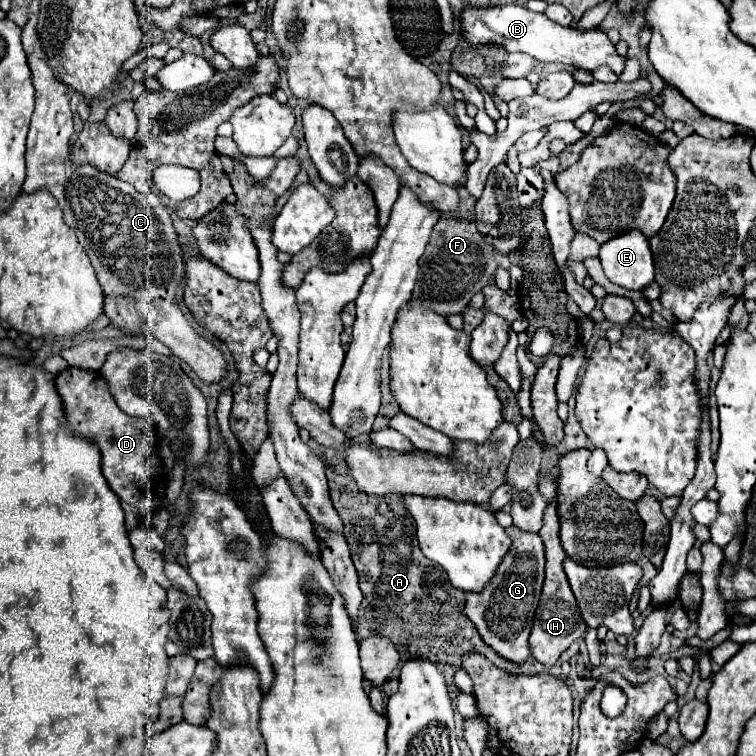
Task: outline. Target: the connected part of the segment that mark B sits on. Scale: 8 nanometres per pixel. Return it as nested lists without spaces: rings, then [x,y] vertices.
[[[467,5],[461,9],[461,31],[471,45],[497,43],[497,45],[503,45],[509,53],[521,51],[545,63],[559,61],[585,71],[595,71],[597,67],[605,65],[617,76],[625,69],[625,57],[621,57],[615,51],[615,45],[607,39],[605,31],[601,29],[579,31],[575,27],[561,27],[559,23],[551,21],[547,15],[533,13],[519,5],[501,5],[501,7],[487,7],[487,9],[485,7],[477,9]]]

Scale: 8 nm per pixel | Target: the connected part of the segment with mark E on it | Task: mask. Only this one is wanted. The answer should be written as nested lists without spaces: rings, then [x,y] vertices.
[[[629,231],[601,245],[599,259],[607,279],[623,289],[641,291],[655,278],[649,241],[641,231]]]

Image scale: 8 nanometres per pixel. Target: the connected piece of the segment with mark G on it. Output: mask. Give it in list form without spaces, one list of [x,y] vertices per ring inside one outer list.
[[[513,525],[505,531],[513,541],[511,549],[507,551],[485,591],[467,595],[465,615],[475,623],[483,641],[491,645],[501,657],[515,663],[523,663],[531,653],[527,639],[545,581],[545,545],[537,533],[525,533]]]

